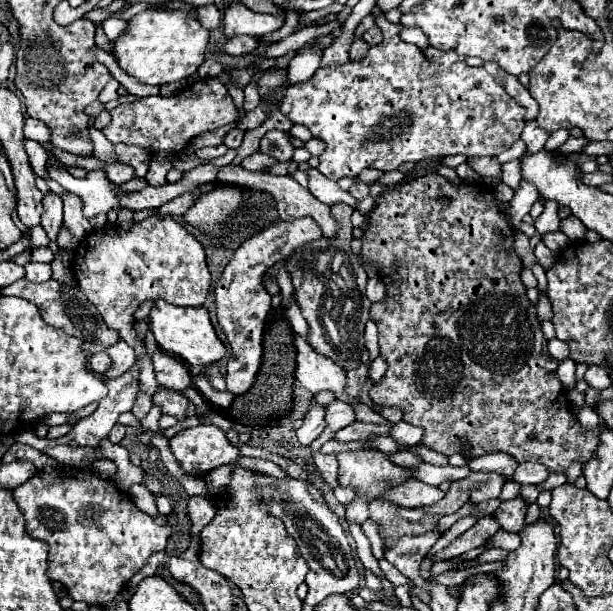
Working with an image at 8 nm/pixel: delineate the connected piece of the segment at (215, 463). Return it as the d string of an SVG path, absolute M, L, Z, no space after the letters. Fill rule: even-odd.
M210 423L176 433L170 439L170 447L186 473L192 473L194 469L214 469L240 455L240 449L228 441L226 431Z

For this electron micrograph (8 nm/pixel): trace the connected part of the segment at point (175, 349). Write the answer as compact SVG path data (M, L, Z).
M156 301L150 311L150 323L152 323L154 337L158 341L158 347L168 355L174 355L186 361L192 369L218 363L228 353L226 345L218 339L212 327L210 313L204 307L176 307L166 301Z

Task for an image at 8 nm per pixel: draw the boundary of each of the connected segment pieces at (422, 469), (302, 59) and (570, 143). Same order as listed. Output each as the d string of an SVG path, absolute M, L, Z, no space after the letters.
M422 463L420 467L412 467L414 475L418 475L420 481L424 483L430 483L430 485L440 485L442 481L458 481L458 479L464 479L472 469L468 465L464 467L452 467L452 465L446 465L446 467L436 467L436 465L428 465L428 463Z
M302 47L298 49L296 57L292 57L288 65L288 79L290 83L302 83L314 75L314 71L320 67L322 61L322 47Z
M568 137L568 141L560 147L560 153L574 153L574 151L582 151L590 141L586 141L584 137Z

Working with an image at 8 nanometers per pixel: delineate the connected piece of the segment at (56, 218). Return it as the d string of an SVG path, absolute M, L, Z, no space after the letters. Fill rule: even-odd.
M56 193L44 195L44 213L42 213L42 227L46 229L50 239L56 239L60 227L62 227L64 211L62 211L62 199Z

